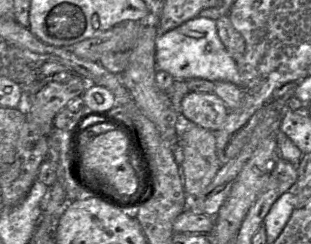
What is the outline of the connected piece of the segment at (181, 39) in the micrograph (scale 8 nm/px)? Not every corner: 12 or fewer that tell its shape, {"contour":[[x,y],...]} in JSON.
{"contour":[[216,20],[156,38],[156,71],[240,86]]}

